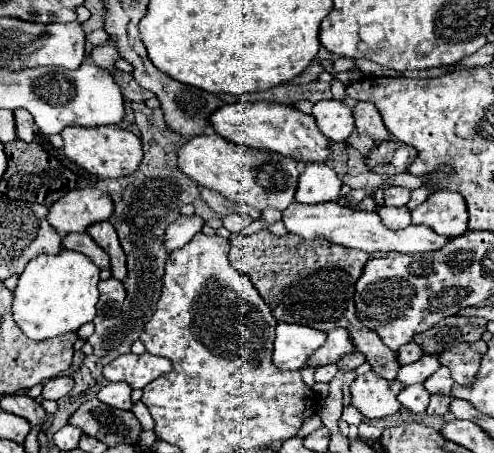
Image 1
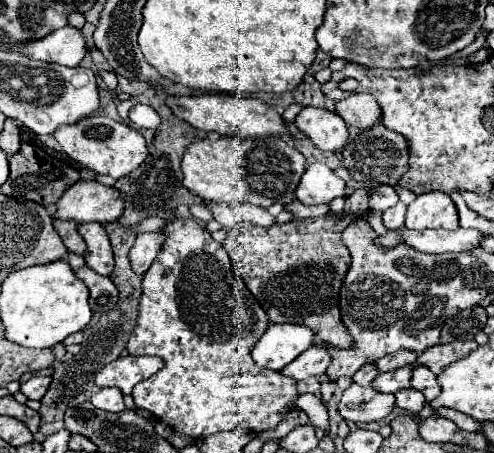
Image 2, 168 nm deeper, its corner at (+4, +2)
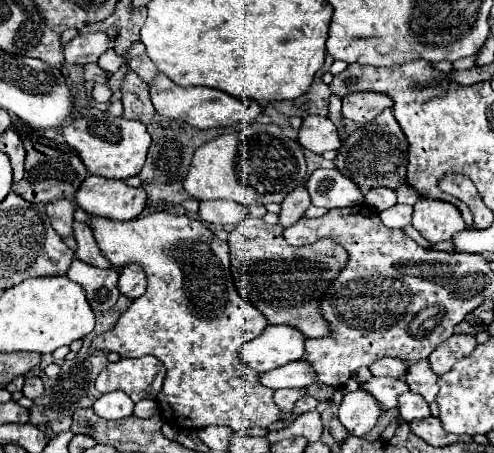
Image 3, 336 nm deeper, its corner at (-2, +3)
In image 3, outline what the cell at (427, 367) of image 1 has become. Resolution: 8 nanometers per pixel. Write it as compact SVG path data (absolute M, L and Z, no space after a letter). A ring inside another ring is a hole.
M372 377L364 385L360 385L364 391L368 391L386 411L398 407L398 395L408 391L408 383L394 377Z

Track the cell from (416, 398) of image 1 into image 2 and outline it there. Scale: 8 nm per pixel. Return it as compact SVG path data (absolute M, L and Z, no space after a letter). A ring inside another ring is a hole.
M406 388L406 390L398 390L394 396L396 396L398 408L404 408L404 410L414 412L414 414L424 408L424 398L422 398L422 394L418 394L418 390Z

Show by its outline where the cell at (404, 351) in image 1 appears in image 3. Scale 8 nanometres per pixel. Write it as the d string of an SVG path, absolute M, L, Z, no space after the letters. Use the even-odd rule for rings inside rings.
M390 357L390 359L378 359L376 363L372 363L370 371L372 371L372 375L388 375L388 377L402 379L404 373L408 371L408 367L410 367L408 361L400 361L400 359Z

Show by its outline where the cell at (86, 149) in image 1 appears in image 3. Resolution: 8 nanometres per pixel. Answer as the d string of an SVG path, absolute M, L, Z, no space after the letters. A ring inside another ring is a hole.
M110 113L78 117L70 121L62 133L66 143L84 161L90 175L100 175L106 179L128 179L138 175L150 149L150 133L140 121L128 121L124 117L114 117Z

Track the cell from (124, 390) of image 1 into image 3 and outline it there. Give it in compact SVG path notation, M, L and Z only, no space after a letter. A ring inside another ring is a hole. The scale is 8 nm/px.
M112 391L112 393L102 395L102 397L92 405L92 409L94 409L96 415L100 415L102 419L124 419L124 417L130 417L130 415L132 415L134 403L132 403L132 399L128 399L124 393Z

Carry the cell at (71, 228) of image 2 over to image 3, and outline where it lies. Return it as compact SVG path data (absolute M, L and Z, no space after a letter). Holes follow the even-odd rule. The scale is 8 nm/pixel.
M70 199L52 201L46 205L46 213L52 221L52 227L60 237L72 237L72 223L74 223L74 205Z

